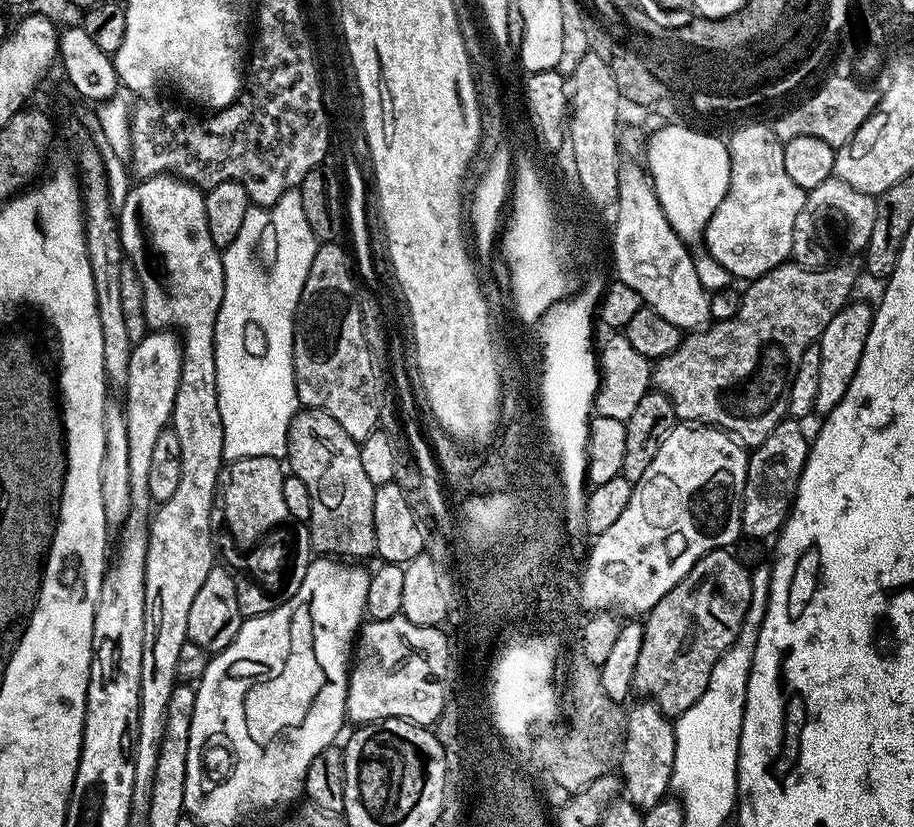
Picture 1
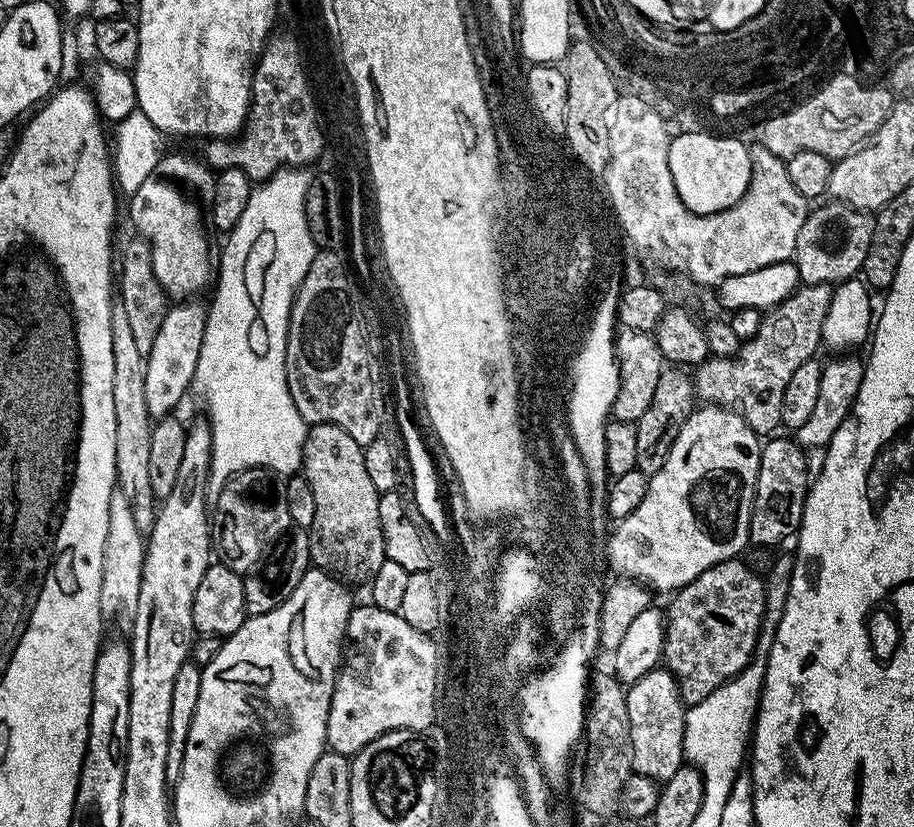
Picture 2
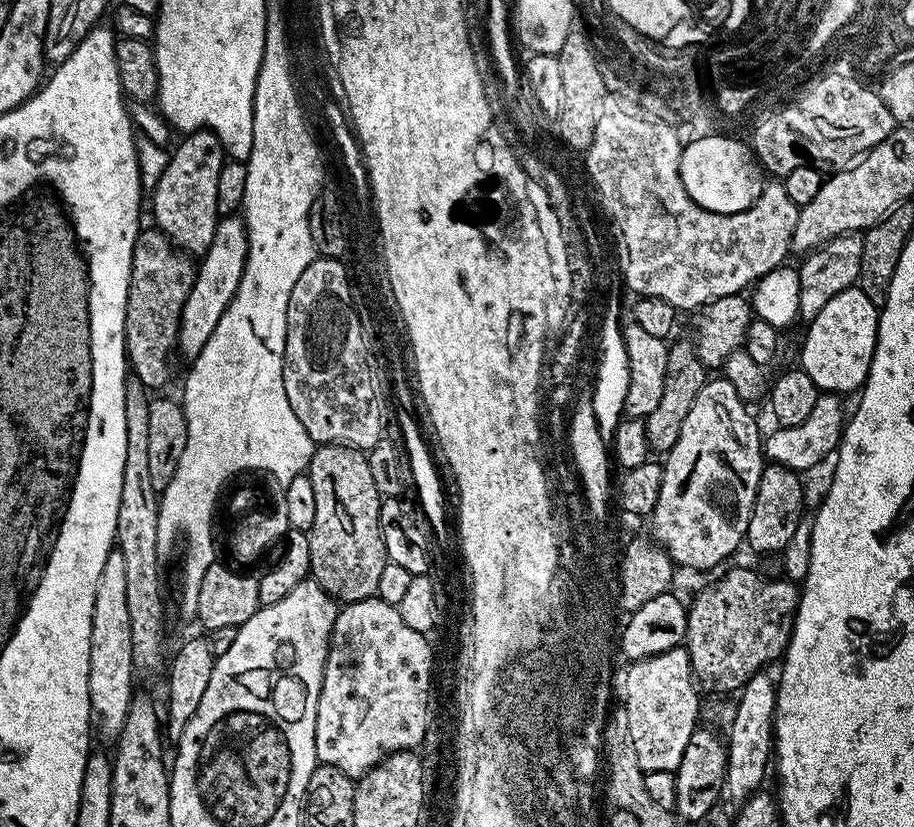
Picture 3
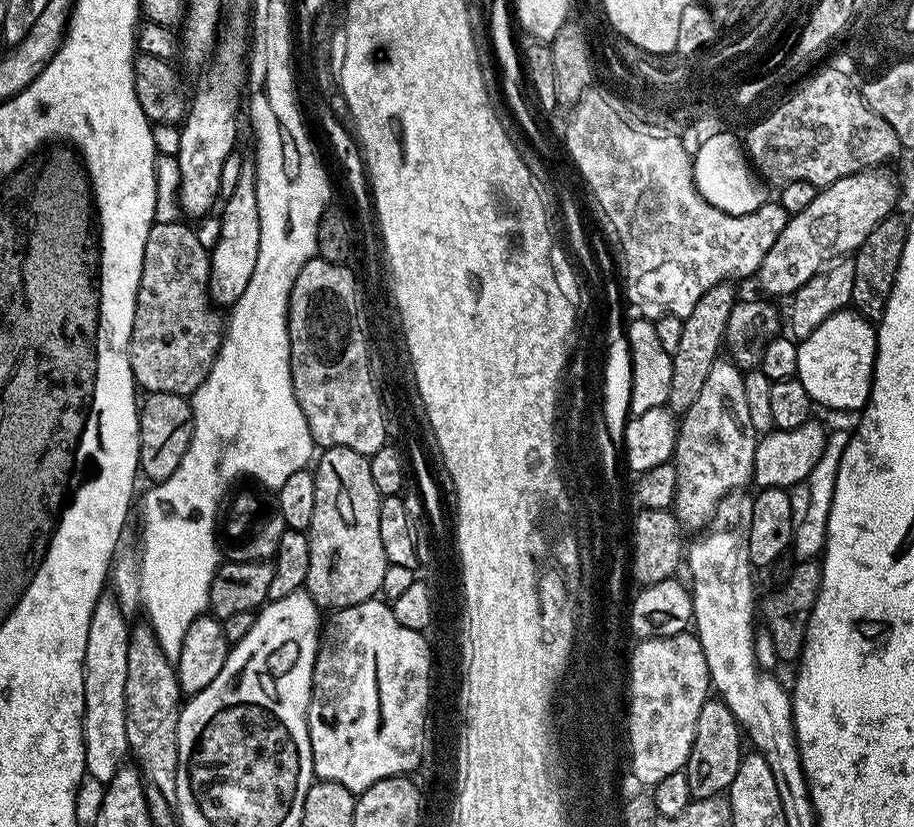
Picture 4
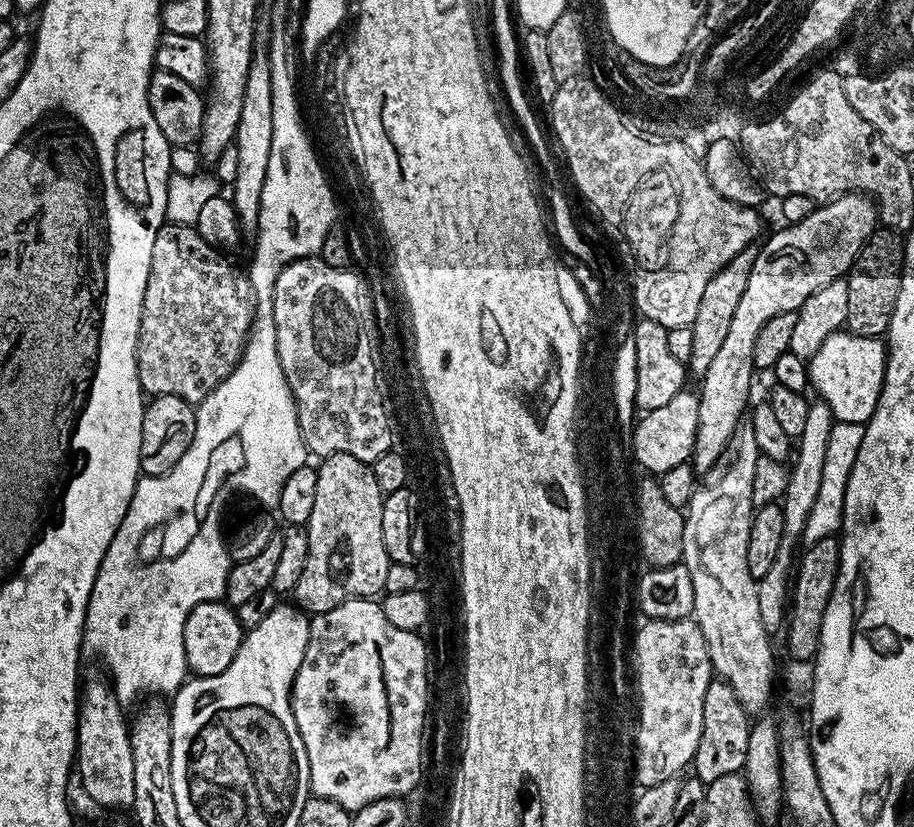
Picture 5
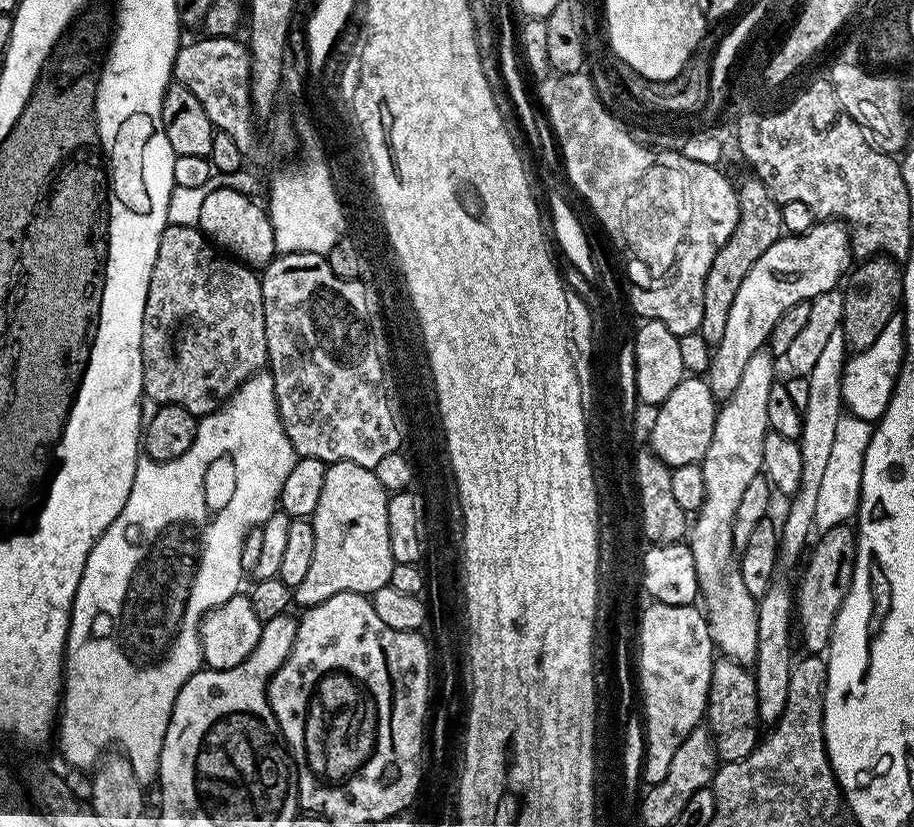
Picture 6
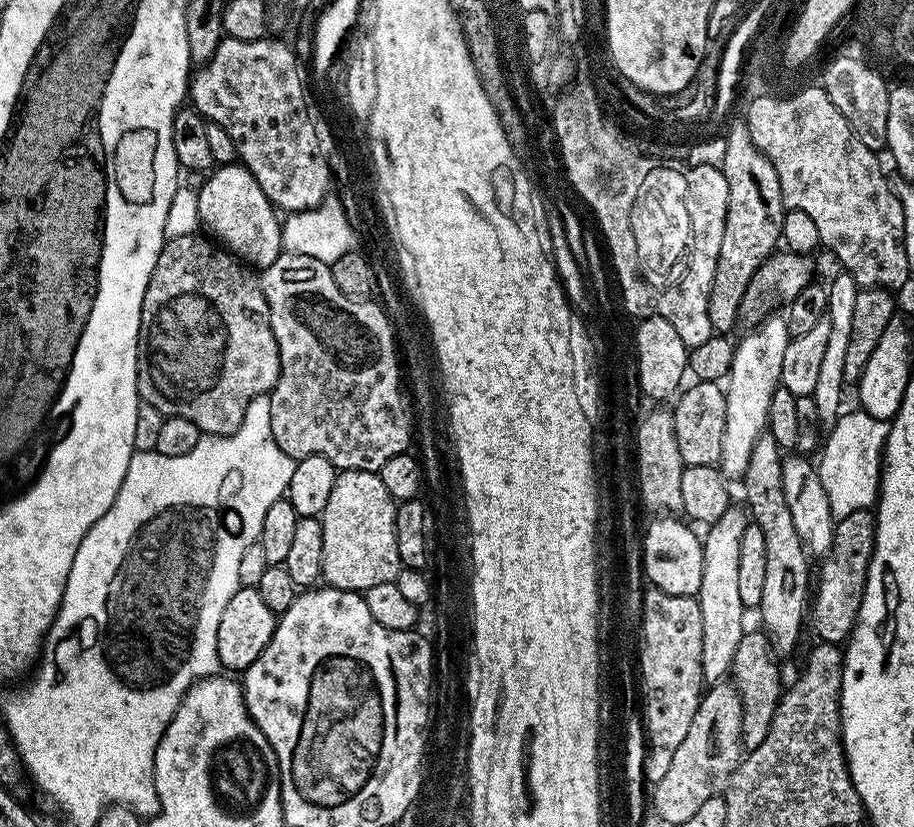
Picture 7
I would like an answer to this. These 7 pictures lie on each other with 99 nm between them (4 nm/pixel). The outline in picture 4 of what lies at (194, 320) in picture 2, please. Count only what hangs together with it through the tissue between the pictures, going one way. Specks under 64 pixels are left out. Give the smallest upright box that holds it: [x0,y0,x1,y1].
[208,158,262,306]

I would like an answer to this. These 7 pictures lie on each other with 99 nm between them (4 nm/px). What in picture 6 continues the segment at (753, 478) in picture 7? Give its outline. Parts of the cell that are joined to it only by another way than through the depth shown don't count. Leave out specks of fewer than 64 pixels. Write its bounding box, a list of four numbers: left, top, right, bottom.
[754,582,794,725]

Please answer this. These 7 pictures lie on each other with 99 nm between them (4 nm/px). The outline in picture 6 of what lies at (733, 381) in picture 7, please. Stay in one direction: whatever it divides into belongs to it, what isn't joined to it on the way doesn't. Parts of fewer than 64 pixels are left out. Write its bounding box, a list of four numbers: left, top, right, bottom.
[690,350,777,665]

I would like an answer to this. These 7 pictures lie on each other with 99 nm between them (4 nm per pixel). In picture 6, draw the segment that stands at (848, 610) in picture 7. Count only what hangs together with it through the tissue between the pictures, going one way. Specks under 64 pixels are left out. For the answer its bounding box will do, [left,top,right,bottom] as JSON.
[794,523,856,654]

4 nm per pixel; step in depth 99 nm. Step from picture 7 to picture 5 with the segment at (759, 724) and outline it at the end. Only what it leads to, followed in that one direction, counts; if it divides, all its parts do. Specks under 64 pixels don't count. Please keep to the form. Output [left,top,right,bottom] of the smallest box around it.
[690,678,750,786]

